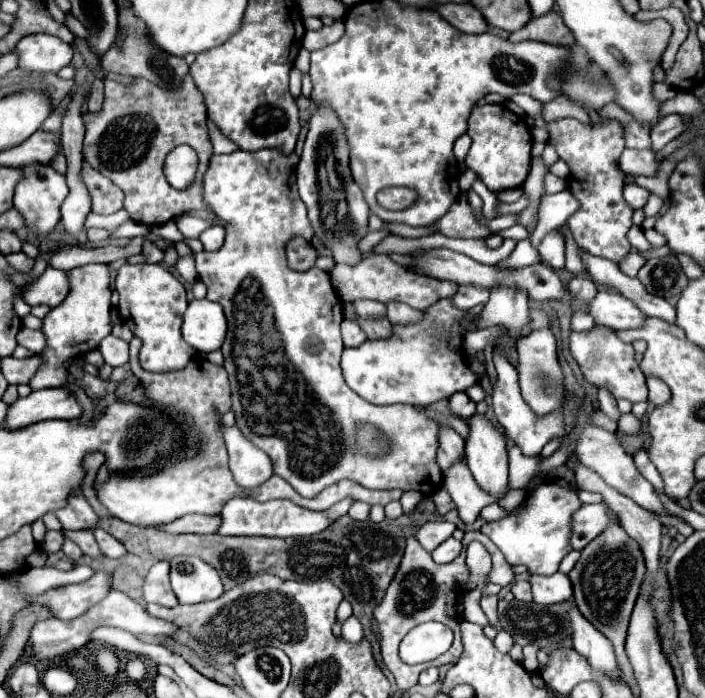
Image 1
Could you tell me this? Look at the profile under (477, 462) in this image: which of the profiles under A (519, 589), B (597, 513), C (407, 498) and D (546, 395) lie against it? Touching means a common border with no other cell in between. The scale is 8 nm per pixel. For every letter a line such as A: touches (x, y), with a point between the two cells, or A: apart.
A: apart
B: apart
C: apart
D: apart

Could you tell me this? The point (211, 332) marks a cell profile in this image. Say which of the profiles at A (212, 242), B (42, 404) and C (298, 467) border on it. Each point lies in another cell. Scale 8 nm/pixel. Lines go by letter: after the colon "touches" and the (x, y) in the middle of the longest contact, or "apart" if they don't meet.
A: apart
B: apart
C: touches (224, 316)

